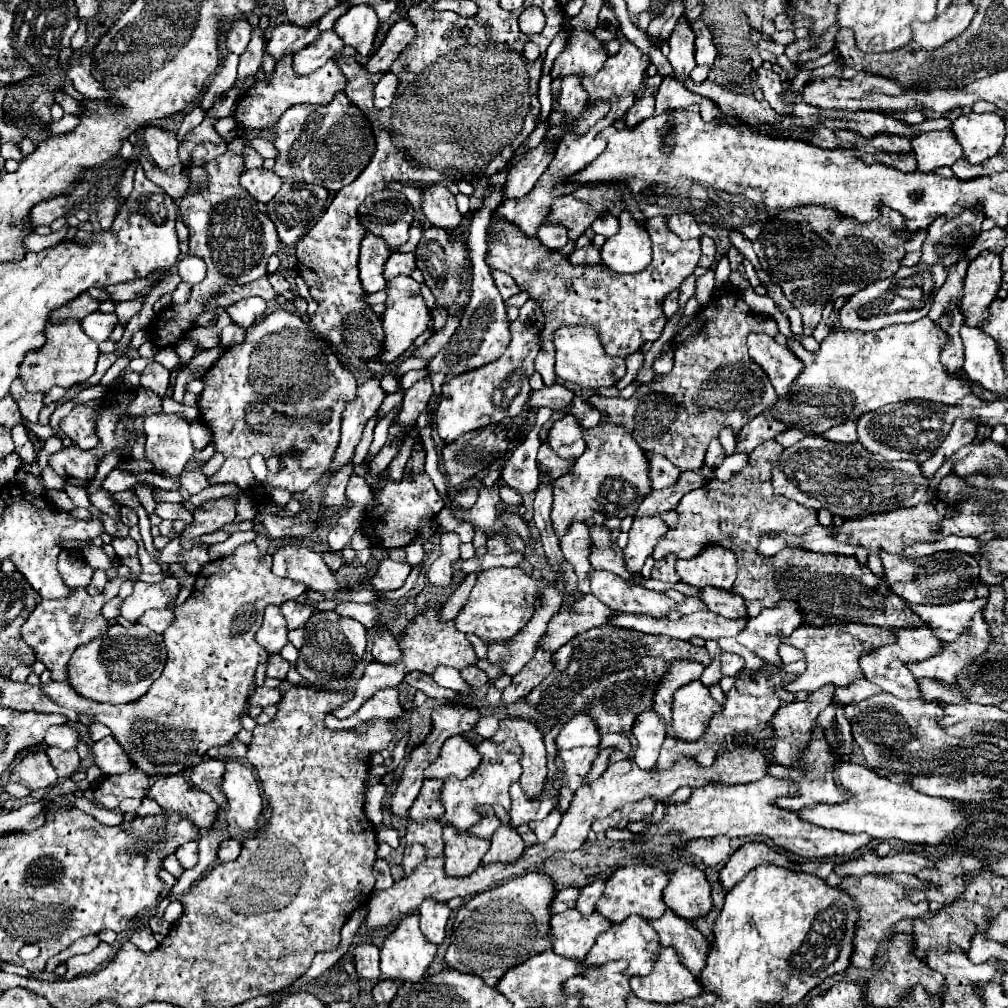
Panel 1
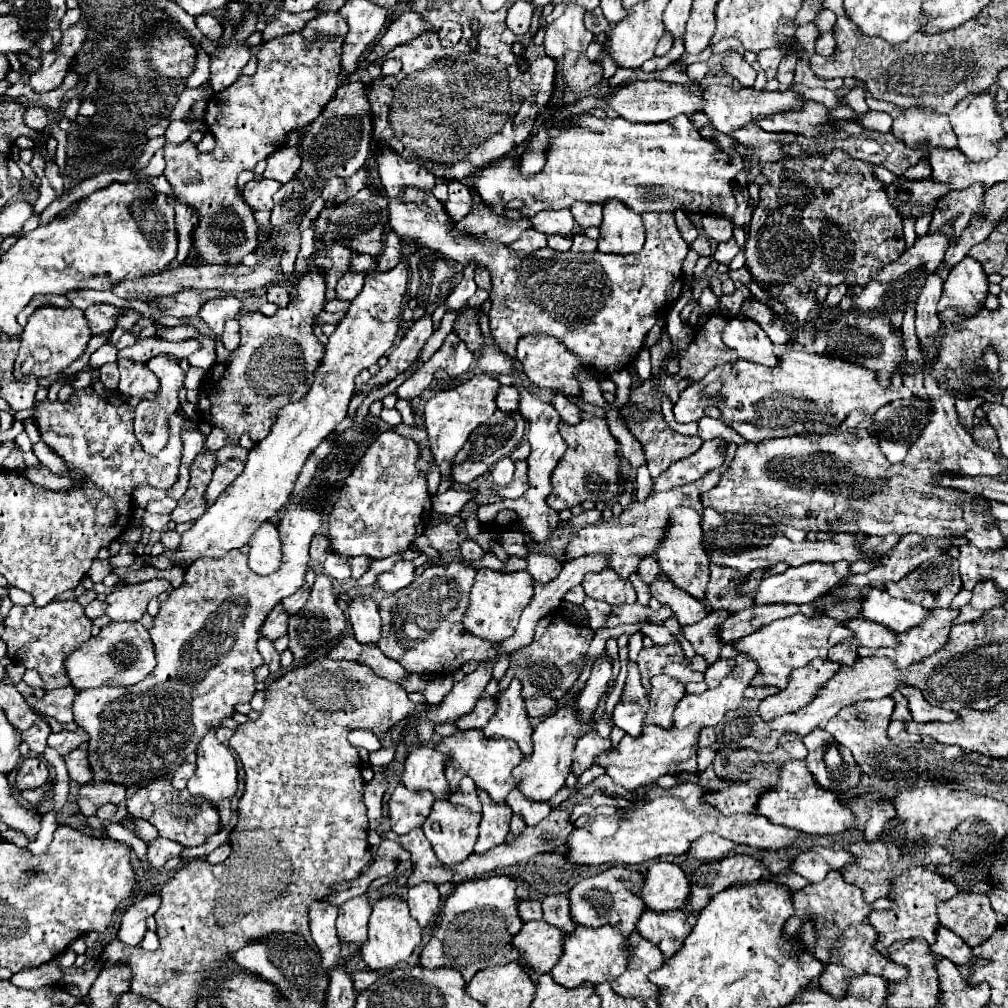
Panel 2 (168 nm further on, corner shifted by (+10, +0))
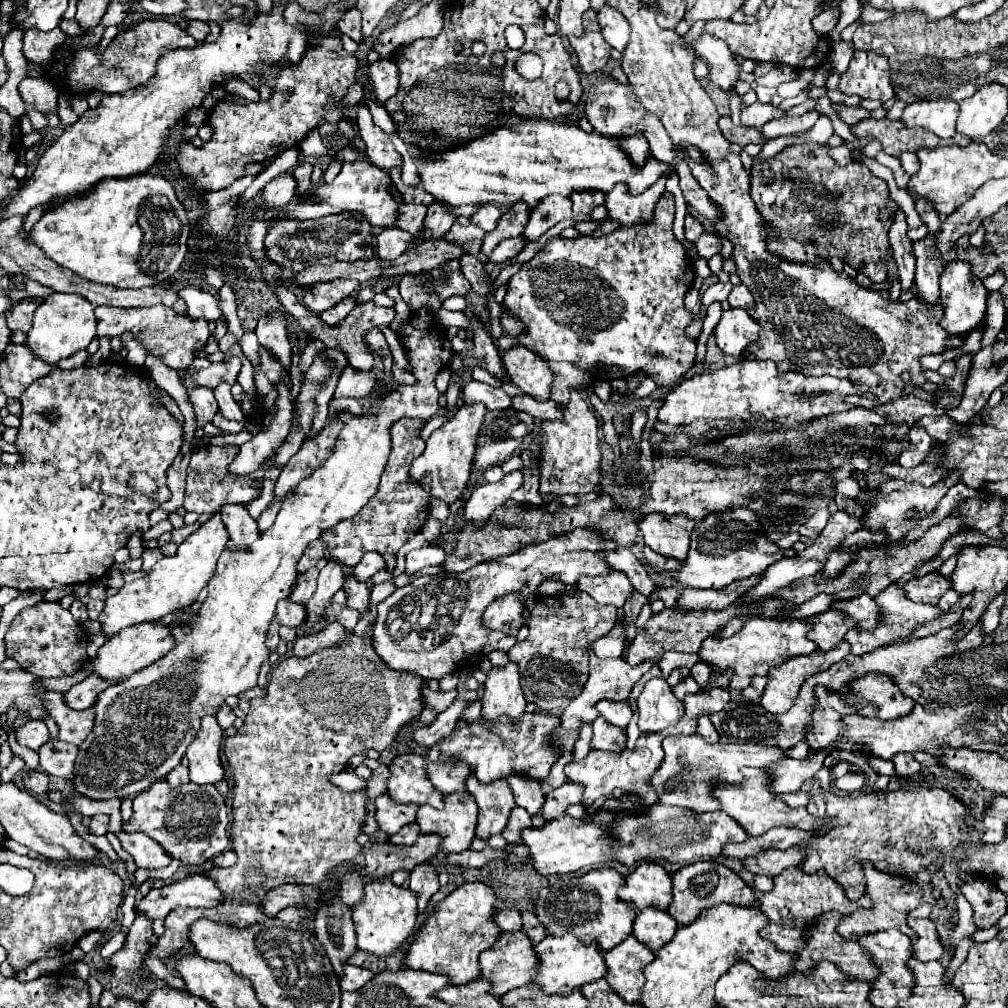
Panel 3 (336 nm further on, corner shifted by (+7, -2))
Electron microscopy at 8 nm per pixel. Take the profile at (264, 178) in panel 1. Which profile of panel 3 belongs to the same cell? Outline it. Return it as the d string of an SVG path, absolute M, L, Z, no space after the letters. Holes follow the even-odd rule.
M283 173L265 185L261 197L269 205L287 205L293 199L295 189L297 189L295 177L291 173Z

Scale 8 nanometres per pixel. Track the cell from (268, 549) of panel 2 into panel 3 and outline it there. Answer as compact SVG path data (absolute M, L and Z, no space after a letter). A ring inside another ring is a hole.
M223 505L219 509L223 525L229 533L229 539L235 545L247 543L247 541L255 541L259 537L257 533L257 521L251 519L251 515L247 513L247 507L241 505Z

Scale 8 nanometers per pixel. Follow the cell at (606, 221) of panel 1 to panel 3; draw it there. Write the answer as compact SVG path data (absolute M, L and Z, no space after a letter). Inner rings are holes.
M579 191L571 197L573 201L573 215L577 217L587 217L597 205L605 201L605 195L601 191Z

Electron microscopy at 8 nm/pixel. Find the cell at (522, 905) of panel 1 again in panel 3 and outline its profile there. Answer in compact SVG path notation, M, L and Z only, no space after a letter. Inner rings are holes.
M463 883L443 901L435 905L427 921L419 927L405 955L405 965L409 969L429 971L447 975L451 985L465 985L479 977L477 957L495 943L501 933L493 923L493 903L495 893L483 883Z

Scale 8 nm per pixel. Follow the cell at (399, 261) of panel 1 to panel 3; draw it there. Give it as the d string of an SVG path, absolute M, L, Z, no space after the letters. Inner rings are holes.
M389 227L389 229L383 229L379 235L377 235L377 247L375 247L375 253L383 259L397 259L411 243L413 235L403 231L403 229L395 229L395 227Z

